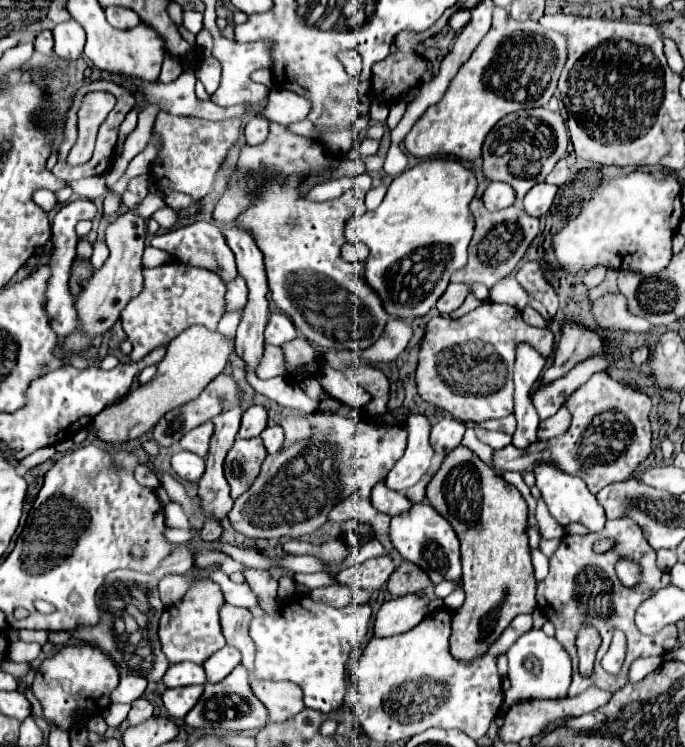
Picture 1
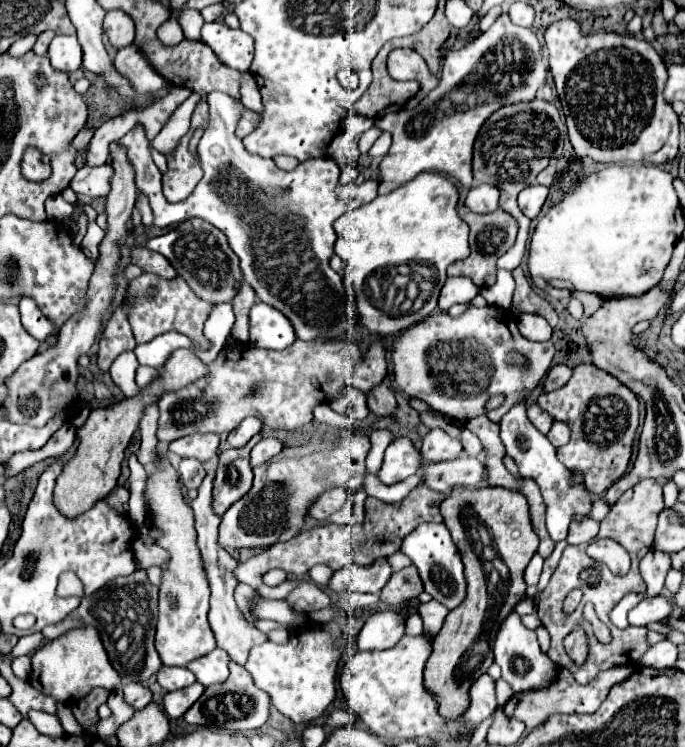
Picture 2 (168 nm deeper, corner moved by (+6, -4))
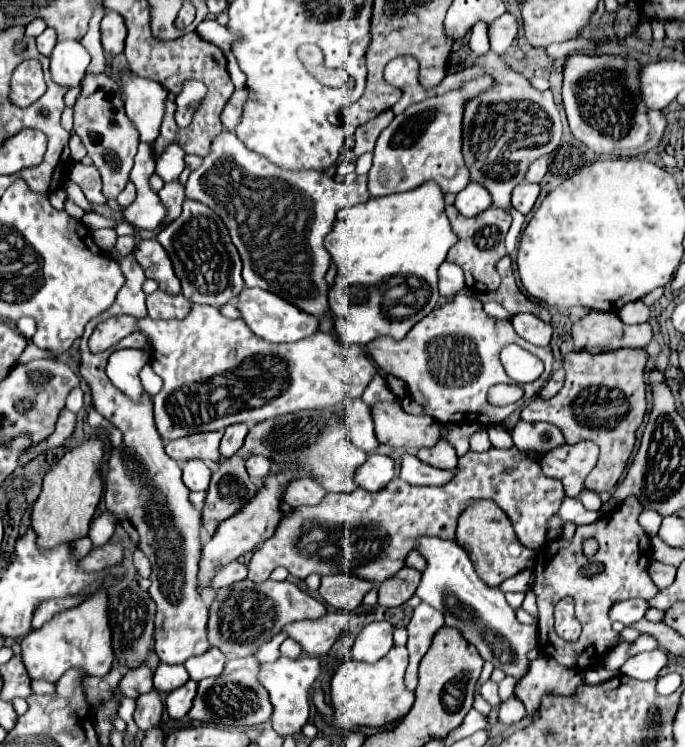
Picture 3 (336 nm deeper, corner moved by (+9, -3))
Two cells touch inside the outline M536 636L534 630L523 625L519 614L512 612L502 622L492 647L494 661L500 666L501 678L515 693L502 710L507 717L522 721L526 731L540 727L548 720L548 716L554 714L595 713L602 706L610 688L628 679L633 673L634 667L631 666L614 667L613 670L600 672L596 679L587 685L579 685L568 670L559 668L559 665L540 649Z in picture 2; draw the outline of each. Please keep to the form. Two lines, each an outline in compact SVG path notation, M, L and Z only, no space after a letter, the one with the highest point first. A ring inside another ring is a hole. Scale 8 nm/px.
M512 612L502 622L494 641L492 652L494 661L500 666L501 678L510 685L515 694L525 691L537 691L540 688L552 686L556 683L561 671L547 653L540 649L534 630L527 629L518 613Z
M620 666L614 667L613 670L600 672L599 675L587 683L587 685L579 685L574 676L566 669L561 669L557 676L556 683L552 686L540 688L537 691L525 691L512 696L511 699L504 705L502 709L507 717L519 719L525 726L525 730L533 730L535 727L540 727L548 716L554 714L591 714L595 713L602 706L603 701L608 696L608 692L613 685L621 683L632 675L634 667Z

